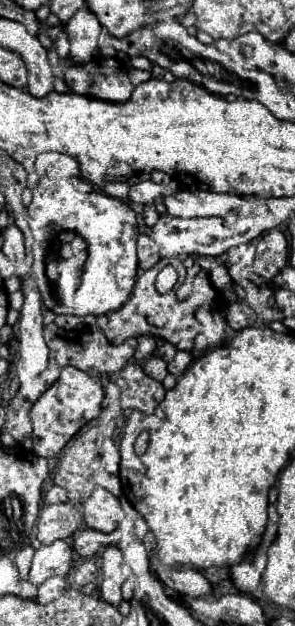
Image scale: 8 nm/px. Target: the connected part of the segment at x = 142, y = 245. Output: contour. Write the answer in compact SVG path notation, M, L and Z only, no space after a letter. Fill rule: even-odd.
M139 234L137 252L139 252L139 268L141 268L141 270L153 268L153 266L157 264L157 260L159 260L157 246L155 246L155 242L153 242L147 234Z

